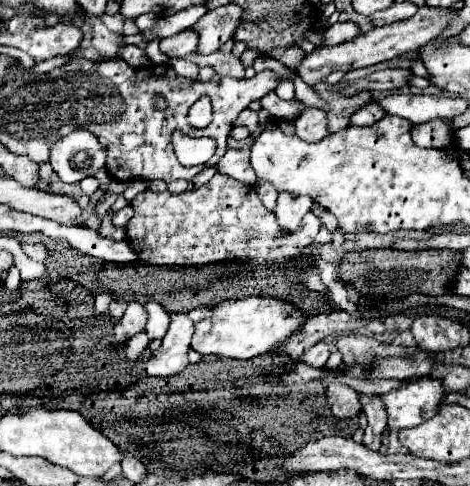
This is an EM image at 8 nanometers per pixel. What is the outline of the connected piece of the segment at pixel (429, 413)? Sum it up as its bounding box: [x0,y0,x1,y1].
[380,377,446,429]

